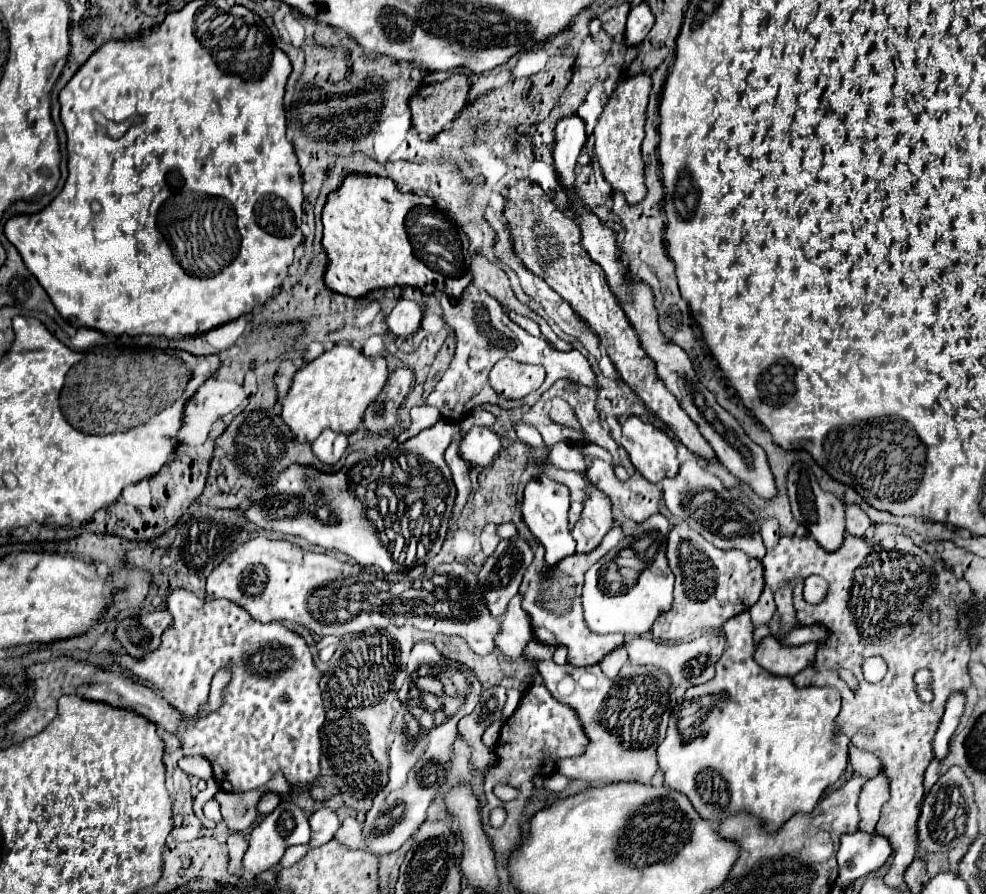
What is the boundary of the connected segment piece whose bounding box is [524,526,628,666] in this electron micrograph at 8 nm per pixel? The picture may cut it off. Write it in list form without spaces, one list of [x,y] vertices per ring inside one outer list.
[[[614,526],[604,540],[600,542],[598,548],[594,548],[588,554],[572,554],[568,558],[564,558],[562,562],[558,562],[556,566],[550,568],[550,576],[542,578],[542,584],[538,584],[536,588],[532,588],[528,594],[528,598],[534,598],[530,602],[526,602],[526,612],[532,618],[532,632],[534,636],[542,642],[542,644],[554,644],[554,646],[566,646],[568,648],[568,662],[572,666],[590,666],[590,664],[598,664],[606,654],[610,654],[614,648],[624,644],[624,636],[622,634],[594,634],[588,630],[588,626],[584,624],[582,618],[582,606],[580,606],[580,594],[582,594],[582,574],[584,570],[588,570],[594,562],[598,562],[598,558],[602,558],[608,550],[612,550],[622,538],[626,538],[628,534],[624,532],[622,526]]]

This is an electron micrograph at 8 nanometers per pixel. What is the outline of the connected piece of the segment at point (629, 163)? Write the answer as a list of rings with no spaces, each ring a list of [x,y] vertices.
[[[638,74],[632,78],[626,78],[618,84],[618,88],[612,92],[608,104],[604,106],[604,112],[598,118],[598,124],[594,128],[596,136],[596,156],[602,168],[602,174],[606,182],[620,190],[630,204],[642,202],[646,196],[646,184],[644,184],[644,162],[640,154],[640,144],[644,140],[644,122],[646,122],[646,106],[648,106],[648,94],[650,94],[650,76]]]

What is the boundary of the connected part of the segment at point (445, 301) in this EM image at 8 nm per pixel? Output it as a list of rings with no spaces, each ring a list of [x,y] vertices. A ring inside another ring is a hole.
[[[470,284],[460,294],[460,298],[454,300],[454,304],[452,304],[452,300],[450,300],[450,296],[446,292],[440,292],[438,296],[440,296],[440,304],[442,304],[442,310],[444,310],[444,320],[454,328],[458,346],[456,346],[456,354],[454,354],[454,358],[450,362],[450,368],[440,378],[440,382],[436,384],[436,388],[432,390],[432,394],[428,396],[426,402],[436,406],[448,422],[456,422],[456,424],[462,422],[480,404],[496,404],[496,406],[500,406],[504,410],[522,408],[522,406],[534,406],[540,400],[540,396],[558,378],[570,378],[570,380],[580,382],[584,386],[590,386],[594,390],[598,388],[598,380],[596,380],[596,374],[594,374],[590,362],[578,350],[560,352],[560,350],[552,348],[544,338],[530,336],[526,330],[518,328],[508,318],[508,314],[504,312],[504,306],[496,298],[492,298],[488,292],[478,290],[476,286]],[[478,308],[484,308],[488,312],[486,320],[484,318],[476,320]],[[502,358],[512,358],[512,360],[518,360],[522,364],[542,364],[546,368],[546,380],[544,380],[540,392],[534,392],[534,394],[530,394],[530,396],[526,396],[522,400],[514,400],[514,402],[506,402],[506,400],[498,398],[496,392],[486,382],[486,376],[488,376],[490,368]]]

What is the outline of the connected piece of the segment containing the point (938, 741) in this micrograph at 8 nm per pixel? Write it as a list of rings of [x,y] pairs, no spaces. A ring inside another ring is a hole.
[[[954,692],[950,694],[950,698],[946,700],[946,706],[944,706],[944,716],[942,716],[942,722],[940,722],[940,728],[934,736],[934,756],[938,760],[942,760],[946,754],[948,754],[948,742],[952,738],[952,734],[956,732],[958,728],[958,722],[964,714],[964,702],[966,702],[966,696],[964,692]]]

